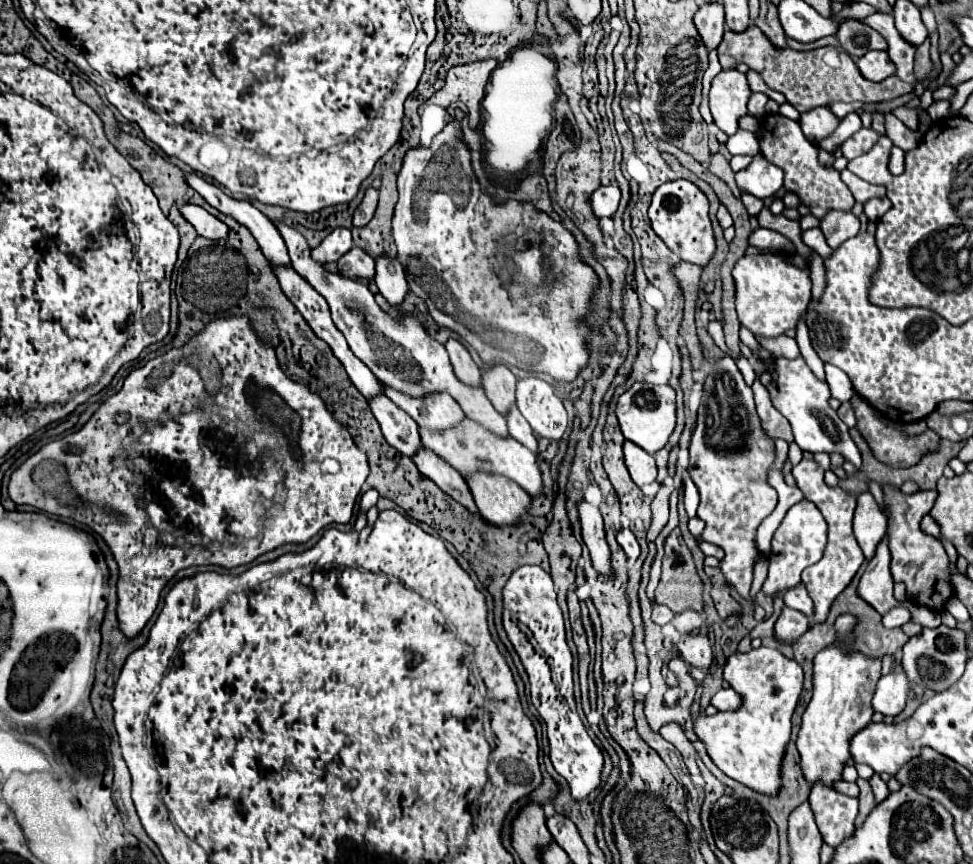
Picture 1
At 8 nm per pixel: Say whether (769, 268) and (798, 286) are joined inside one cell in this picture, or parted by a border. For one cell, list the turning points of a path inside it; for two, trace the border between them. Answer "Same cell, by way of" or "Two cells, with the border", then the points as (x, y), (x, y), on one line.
Same cell, by way of (799, 284)

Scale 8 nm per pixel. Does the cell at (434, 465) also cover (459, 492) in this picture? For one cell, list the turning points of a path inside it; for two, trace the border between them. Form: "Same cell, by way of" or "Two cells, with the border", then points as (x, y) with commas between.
Same cell, by way of (454, 493)

